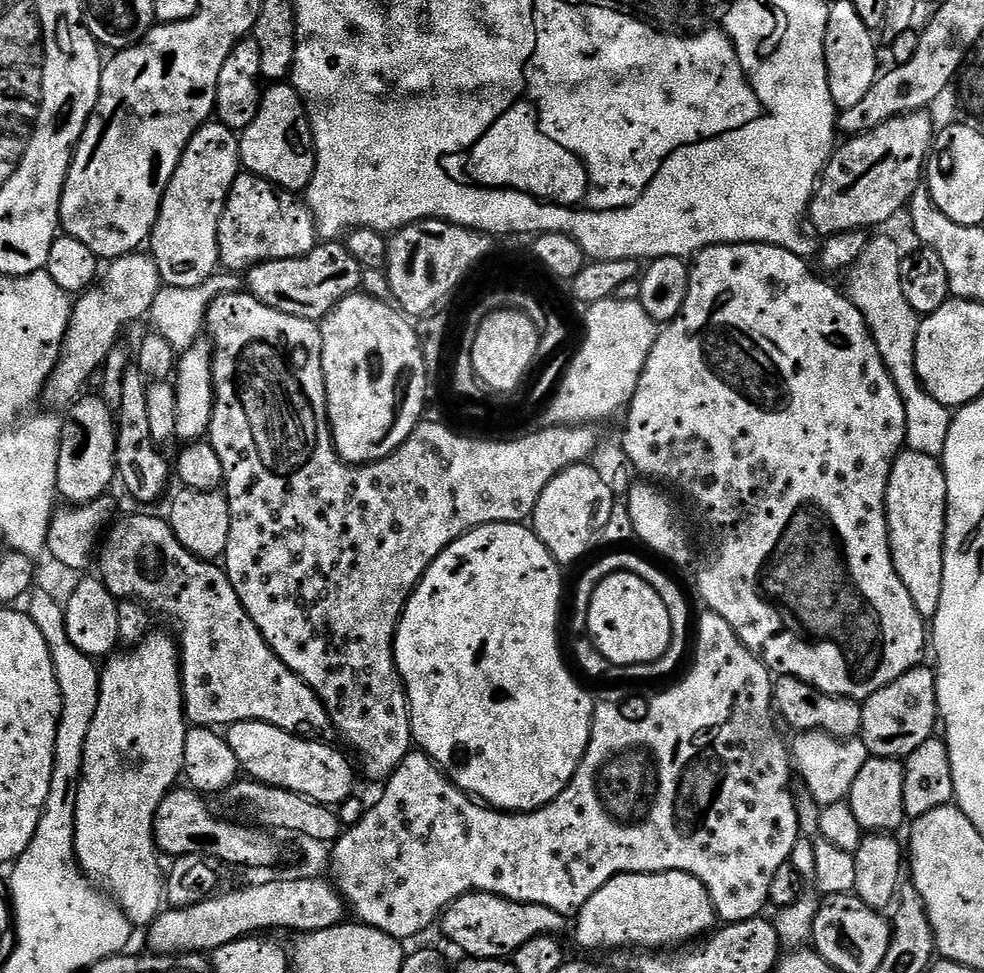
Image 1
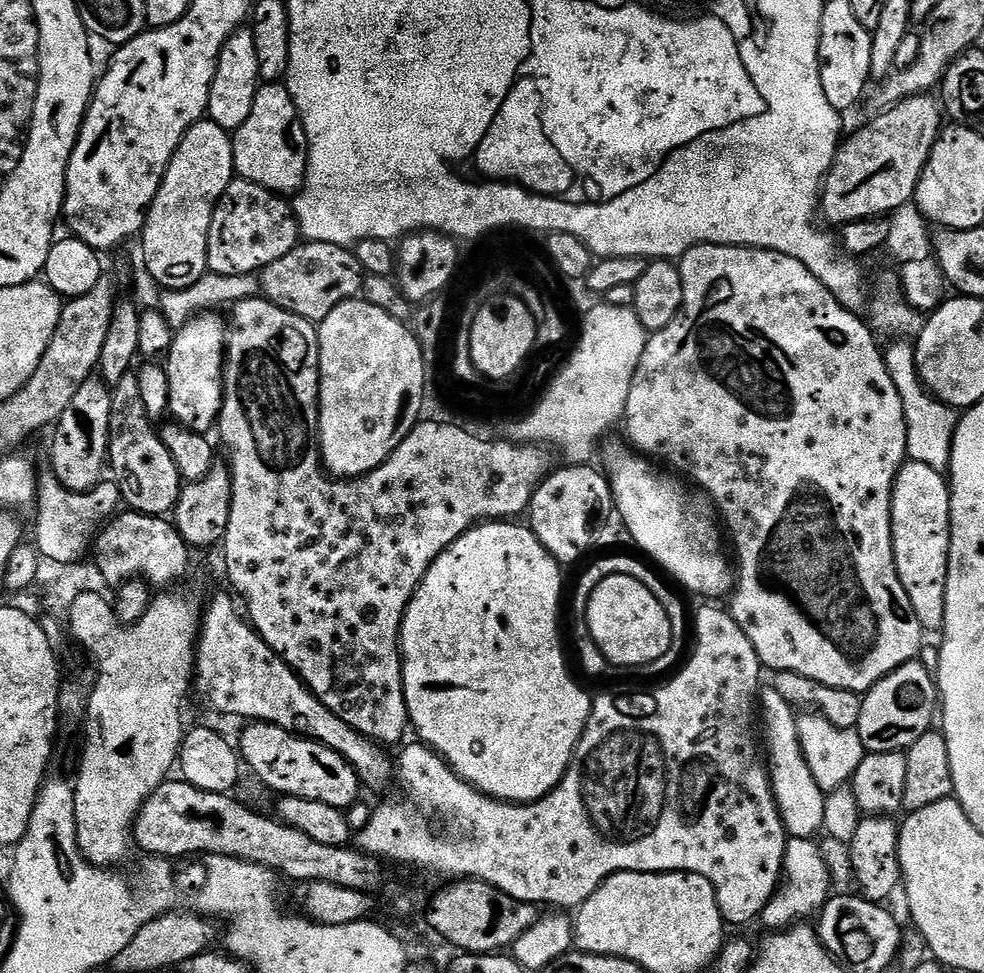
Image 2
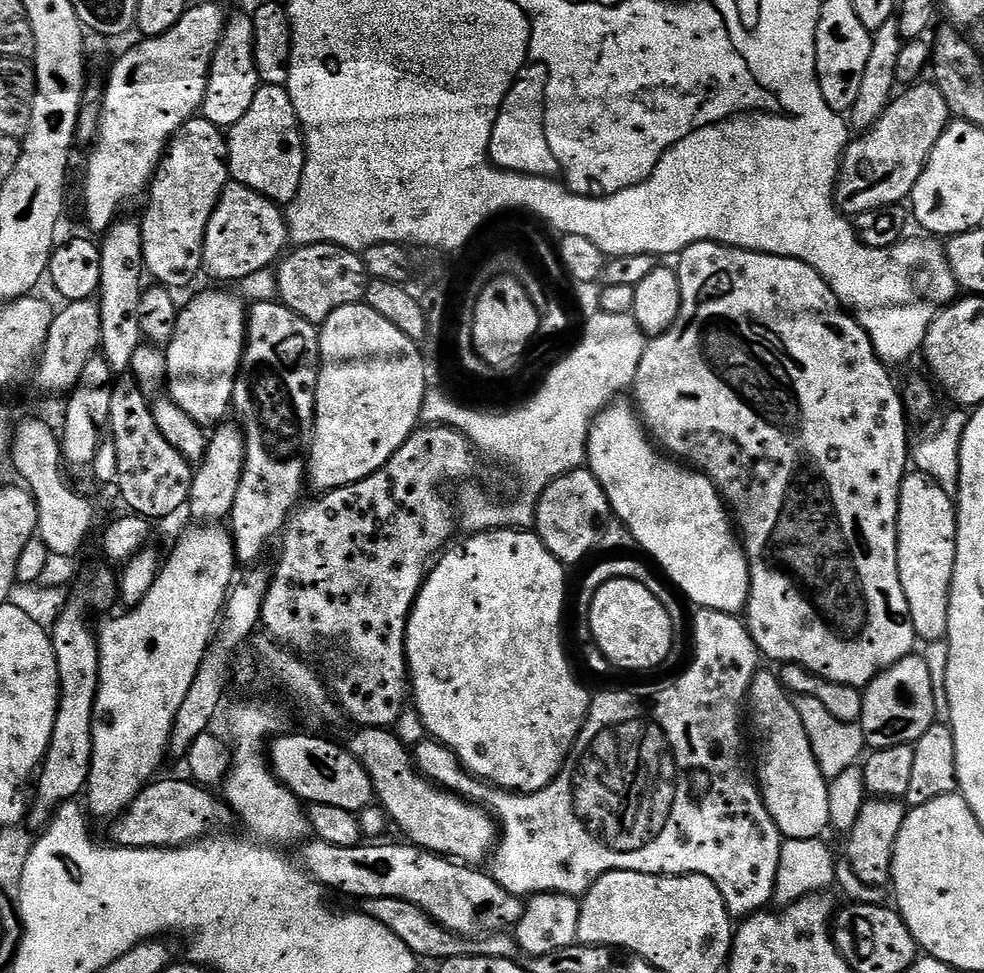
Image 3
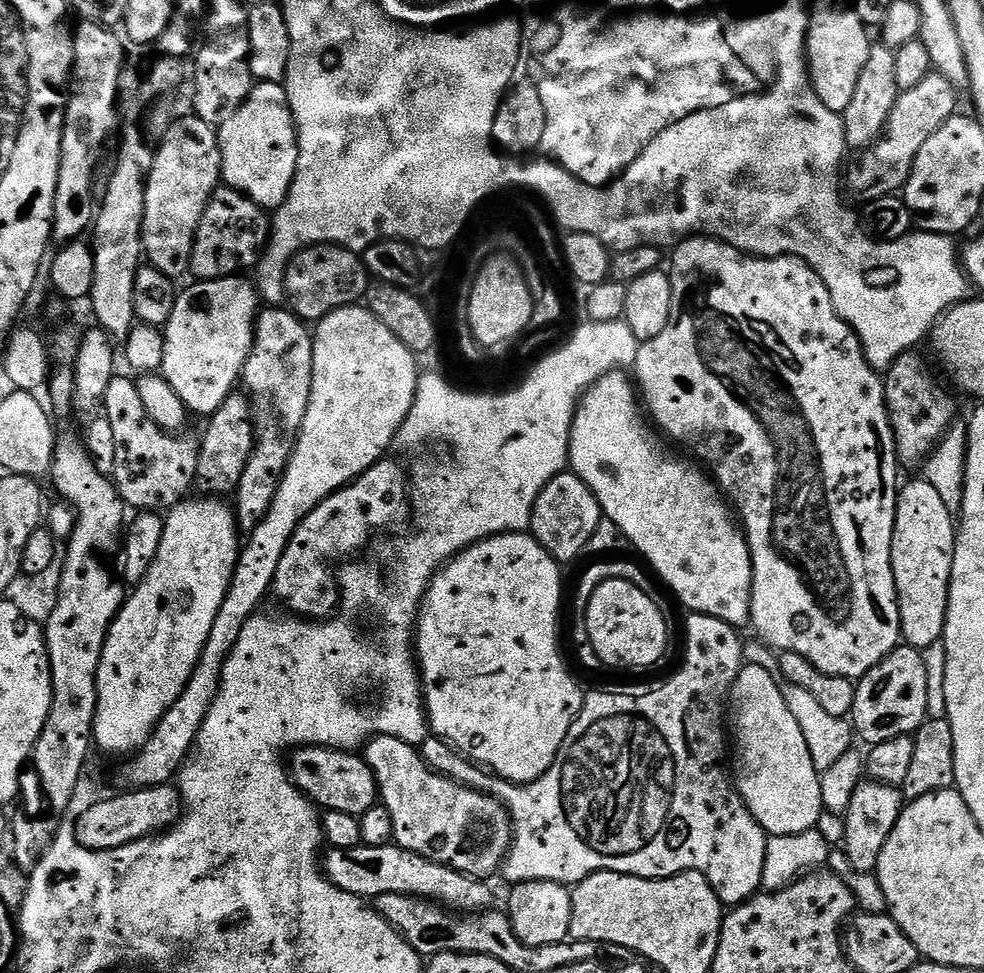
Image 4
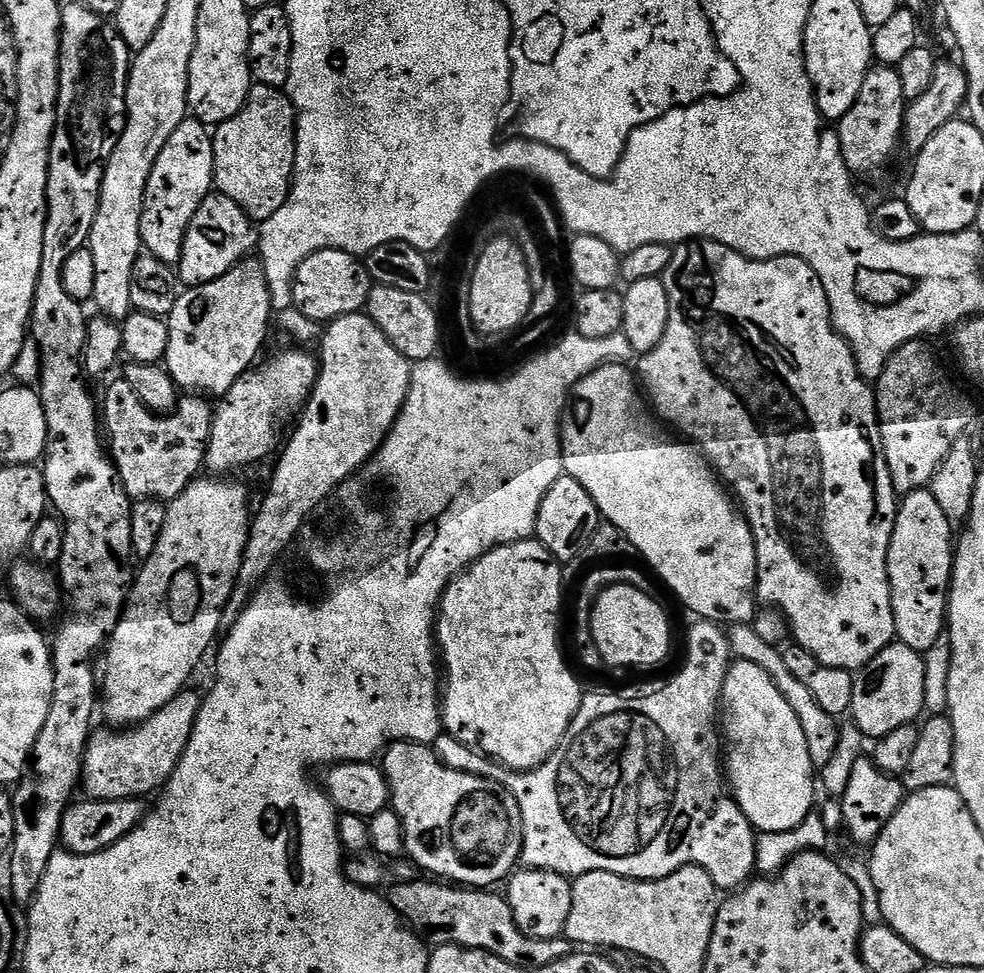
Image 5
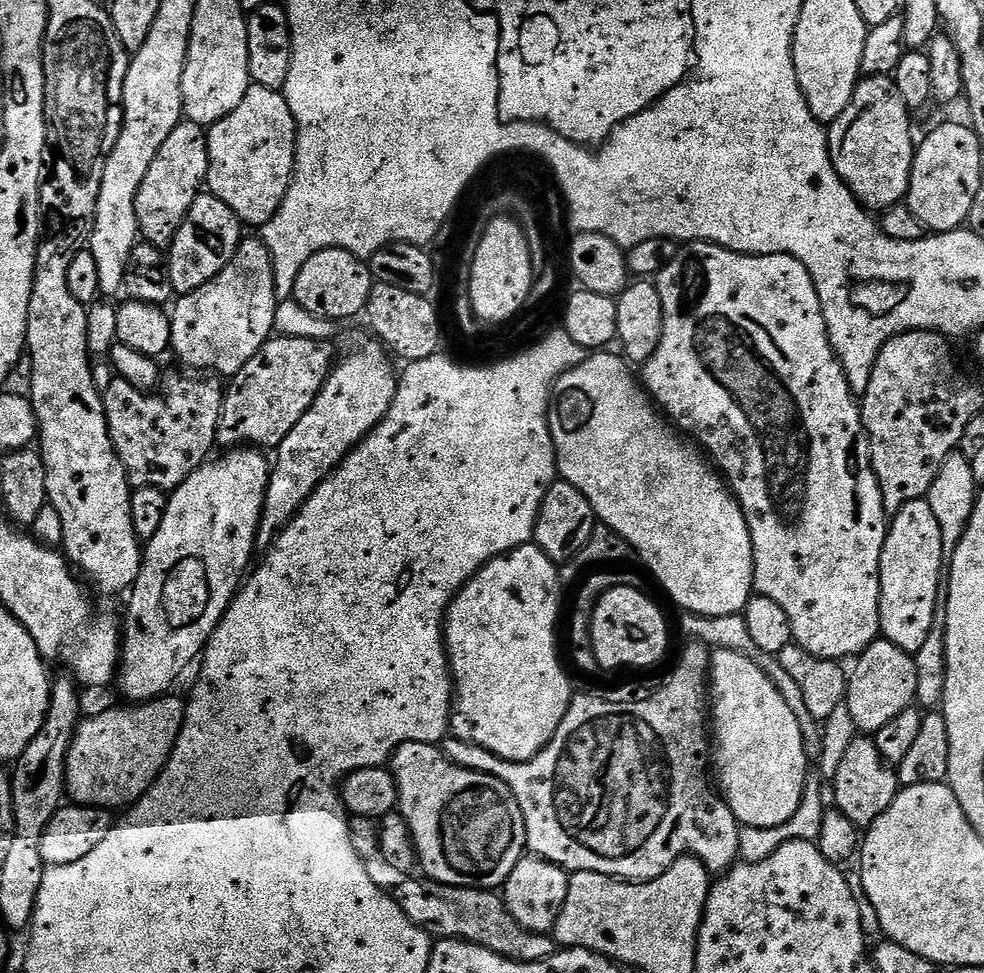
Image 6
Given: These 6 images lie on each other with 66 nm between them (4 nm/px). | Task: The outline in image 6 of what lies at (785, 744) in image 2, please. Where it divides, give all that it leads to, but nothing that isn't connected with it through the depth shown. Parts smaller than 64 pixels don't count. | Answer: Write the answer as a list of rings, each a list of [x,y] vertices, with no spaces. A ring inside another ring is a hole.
[[[721,648],[712,652],[712,667],[710,669],[710,760],[714,765],[714,780],[718,785],[718,791],[724,797],[724,801],[730,806],[737,820],[745,828],[773,828],[782,826],[782,822],[790,822],[794,814],[800,809],[804,801],[806,789],[804,783],[808,780],[808,767],[810,761],[804,749],[803,732],[799,729],[798,718],[794,716],[782,694],[775,688],[774,682],[754,662],[750,662],[748,656],[738,654],[734,650]]]

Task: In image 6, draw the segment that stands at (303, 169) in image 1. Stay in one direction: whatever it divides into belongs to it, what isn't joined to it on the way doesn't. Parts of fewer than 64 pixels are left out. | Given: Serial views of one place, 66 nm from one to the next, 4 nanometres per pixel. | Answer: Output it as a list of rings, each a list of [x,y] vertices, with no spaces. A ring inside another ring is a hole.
[[[249,83],[246,94],[238,106],[226,118],[207,129],[208,134],[208,178],[207,191],[213,192],[240,219],[241,225],[263,226],[274,218],[282,206],[292,181],[296,161],[296,119],[286,102],[283,91],[275,92],[266,86]]]

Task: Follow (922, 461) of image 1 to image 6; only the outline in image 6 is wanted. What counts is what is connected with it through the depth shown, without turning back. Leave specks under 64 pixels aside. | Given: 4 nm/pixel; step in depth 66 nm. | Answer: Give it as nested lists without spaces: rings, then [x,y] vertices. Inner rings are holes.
[[[927,499],[915,500],[902,506],[902,510],[898,510],[891,517],[888,537],[882,546],[880,559],[880,630],[883,639],[889,640],[903,652],[914,654],[922,650],[934,626],[938,605],[942,600],[942,581],[945,576],[946,553],[942,542],[942,529],[938,527],[938,518],[934,518],[934,510],[930,510]]]

